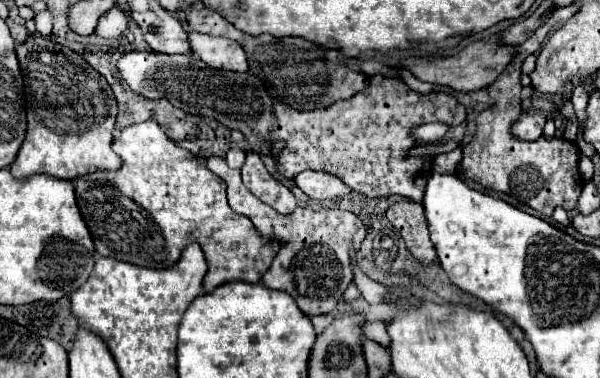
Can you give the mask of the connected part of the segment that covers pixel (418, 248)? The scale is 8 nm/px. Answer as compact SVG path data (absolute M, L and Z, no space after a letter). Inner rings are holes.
M399 200L389 206L389 222L401 232L407 250L423 264L429 266L437 262L435 248L429 240L427 218L421 202Z

